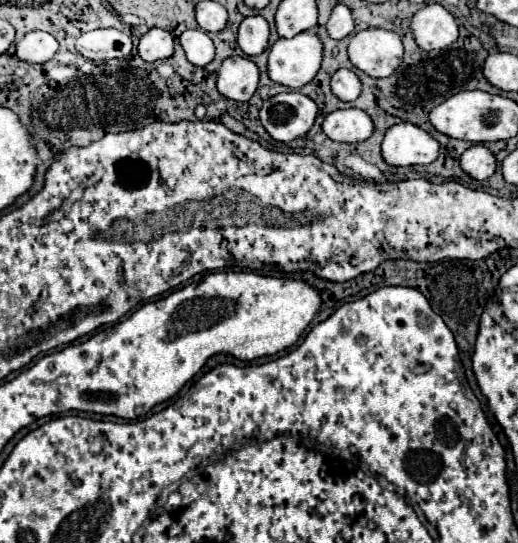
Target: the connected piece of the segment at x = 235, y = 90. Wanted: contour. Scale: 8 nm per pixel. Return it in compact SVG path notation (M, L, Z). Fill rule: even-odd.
M232 55L228 57L218 73L218 91L234 101L248 101L258 87L260 73L252 59Z

